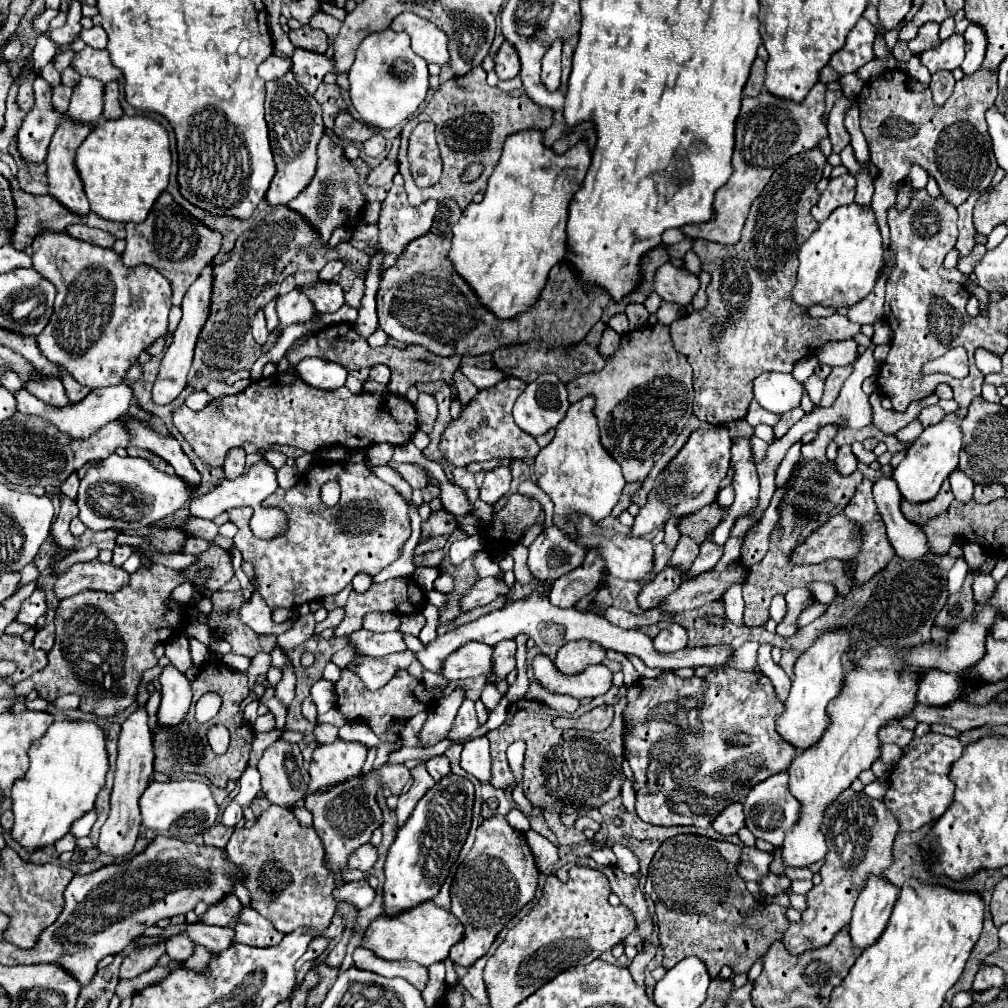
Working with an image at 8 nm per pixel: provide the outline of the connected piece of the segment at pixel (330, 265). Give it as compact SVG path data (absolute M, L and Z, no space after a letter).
M329 260L329 262L325 264L325 268L319 272L319 278L321 278L321 280L331 280L331 278L337 276L341 270L343 270L343 262L341 262L341 260Z

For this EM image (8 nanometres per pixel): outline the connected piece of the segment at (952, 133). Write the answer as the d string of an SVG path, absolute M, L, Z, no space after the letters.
M979 68L975 74L961 78L957 82L951 98L943 106L937 106L933 102L929 88L925 88L923 92L907 90L905 80L907 80L905 72L889 70L889 72L883 72L881 76L877 76L875 80L871 80L869 84L865 84L861 94L857 96L857 102L861 106L861 130L867 138L867 144L873 150L871 152L871 162L881 172L879 180L875 182L875 194L873 194L871 208L873 208L877 226L881 230L885 250L891 244L891 232L889 232L889 226L887 226L887 218L883 218L883 216L887 214L889 206L895 204L893 202L893 198L895 198L893 184L905 180L905 176L909 172L909 164L917 162L929 174L933 174L939 188L941 188L941 194L957 206L963 204L973 192L987 190L993 176L995 176L995 170L997 170L997 160L995 160L995 154L993 154L993 142L991 142L991 136L987 132L987 124L985 124L985 110L993 106L995 96L997 96L997 72L991 72L987 68Z

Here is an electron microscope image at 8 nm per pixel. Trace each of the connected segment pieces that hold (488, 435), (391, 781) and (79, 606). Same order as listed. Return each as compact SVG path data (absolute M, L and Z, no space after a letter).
M509 378L491 388L479 390L469 404L461 406L459 418L451 420L441 436L439 450L443 454L443 460L455 468L463 468L471 462L487 462L493 458L535 458L539 454L539 444L533 436L529 436L515 424L511 414L511 408L519 394L525 390L525 386L527 384L523 380Z
M383 764L377 770L371 770L369 774L353 776L347 782L333 784L331 788L323 788L313 792L309 798L305 798L305 808L313 814L313 828L317 836L321 838L325 846L325 864L335 874L335 888L345 886L345 880L341 876L343 870L347 870L349 856L363 844L371 840L373 830L377 830L383 824L383 812L377 804L377 792L383 788L401 790L405 782L409 782L411 774L405 764Z
M153 564L147 566L145 572L139 570L131 574L129 586L121 588L119 592L107 594L97 590L85 590L75 596L63 598L57 606L57 616L55 616L57 638L55 638L55 646L49 652L49 664L31 678L15 684L13 696L17 698L27 696L33 688L37 688L37 680L41 680L39 696L45 700L55 700L59 694L79 694L81 696L79 708L85 712L93 712L97 716L115 716L121 710L125 710L135 700L135 692L141 682L141 672L157 664L153 648L157 644L163 644L183 628L185 616L181 612L173 612L169 602L169 592L183 580L185 578L179 574L179 570Z

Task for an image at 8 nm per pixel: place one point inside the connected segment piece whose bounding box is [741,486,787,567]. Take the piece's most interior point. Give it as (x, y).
(755, 545)

